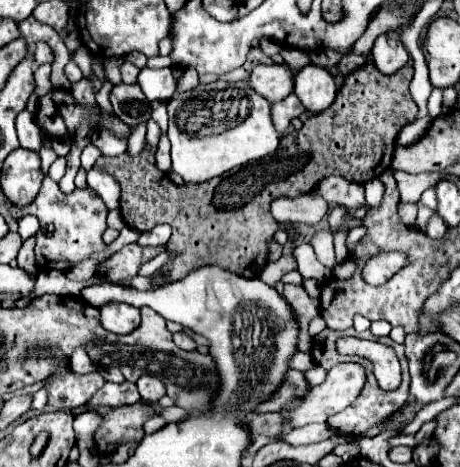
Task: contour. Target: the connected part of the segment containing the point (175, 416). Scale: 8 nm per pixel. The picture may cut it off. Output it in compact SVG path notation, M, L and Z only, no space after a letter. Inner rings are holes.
M175 406L175 408L163 408L163 410L161 410L161 416L167 418L169 422L181 422L183 418L189 416L189 412L185 412L183 408L177 408L177 406Z

